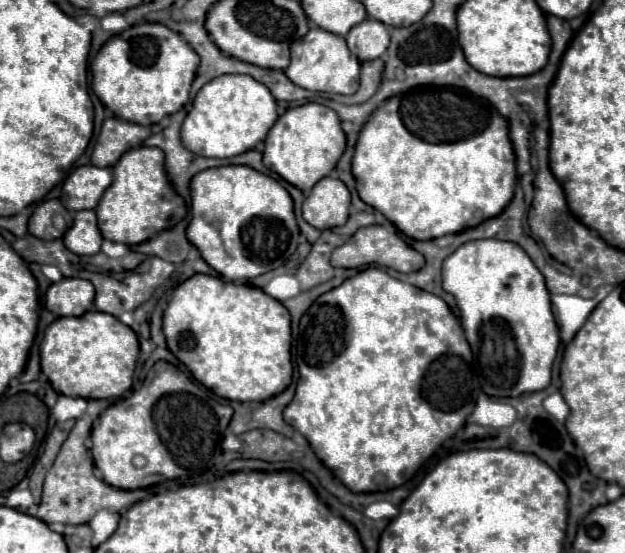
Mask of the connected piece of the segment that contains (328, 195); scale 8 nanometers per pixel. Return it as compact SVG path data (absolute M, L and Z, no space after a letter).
M325 176L315 184L303 202L303 218L317 230L343 226L349 216L351 194L347 186L333 176Z

